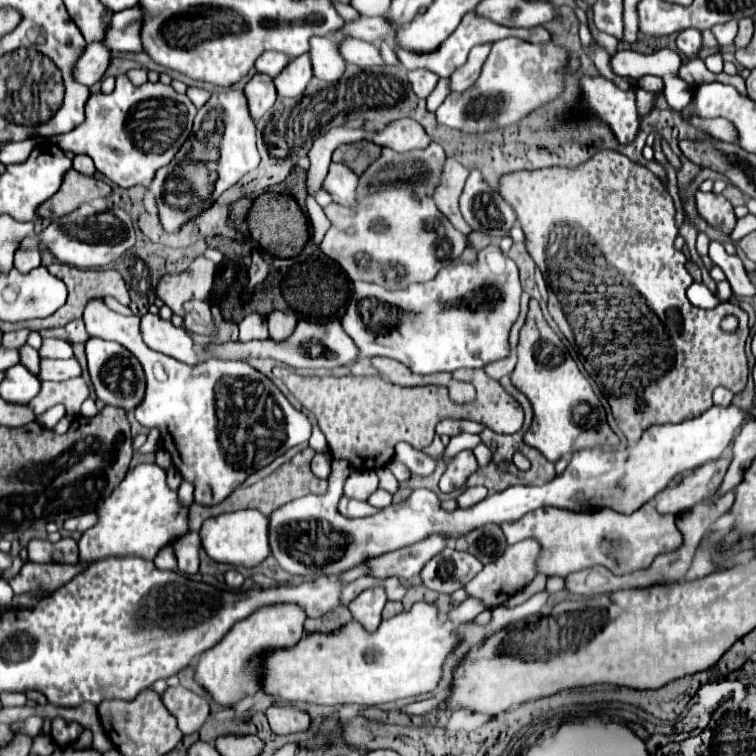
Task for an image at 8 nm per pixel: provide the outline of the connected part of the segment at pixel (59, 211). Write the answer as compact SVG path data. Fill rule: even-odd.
M71 168L71 172L63 176L63 184L59 186L59 192L55 192L51 200L39 204L37 216L51 220L73 212L77 206L89 202L91 198L107 198L109 194L111 194L111 186L105 180L85 176Z

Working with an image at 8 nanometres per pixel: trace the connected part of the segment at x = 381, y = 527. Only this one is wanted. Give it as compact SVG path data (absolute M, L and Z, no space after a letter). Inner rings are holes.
M713 406L701 416L679 424L651 426L635 444L629 444L627 448L609 452L603 452L601 448L591 448L575 452L565 472L543 486L511 486L499 494L487 496L473 508L457 508L455 512L445 512L439 506L435 492L417 488L405 502L389 506L375 516L355 520L345 518L337 512L337 505L344 494L345 480L354 468L349 468L350 464L345 460L333 459L327 494L299 498L295 502L283 504L283 508L277 508L277 512L269 514L271 554L275 556L277 564L293 576L333 576L385 552L399 550L407 544L411 546L427 538L429 534L437 532L447 538L459 538L473 528L485 526L489 522L515 522L527 512L543 506L585 512L609 506L617 512L631 514L663 488L667 488L669 482L679 474L695 470L705 462L717 460L731 444L735 432L741 428L745 418L745 412L735 406Z

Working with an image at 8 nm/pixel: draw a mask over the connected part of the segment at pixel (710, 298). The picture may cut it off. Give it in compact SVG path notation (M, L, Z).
M693 282L689 288L687 288L687 298L691 300L693 306L699 306L699 308L715 308L719 304L719 298L709 290L705 288L705 284L697 284Z

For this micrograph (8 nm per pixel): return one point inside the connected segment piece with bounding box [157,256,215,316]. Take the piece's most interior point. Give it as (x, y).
(196, 282)

